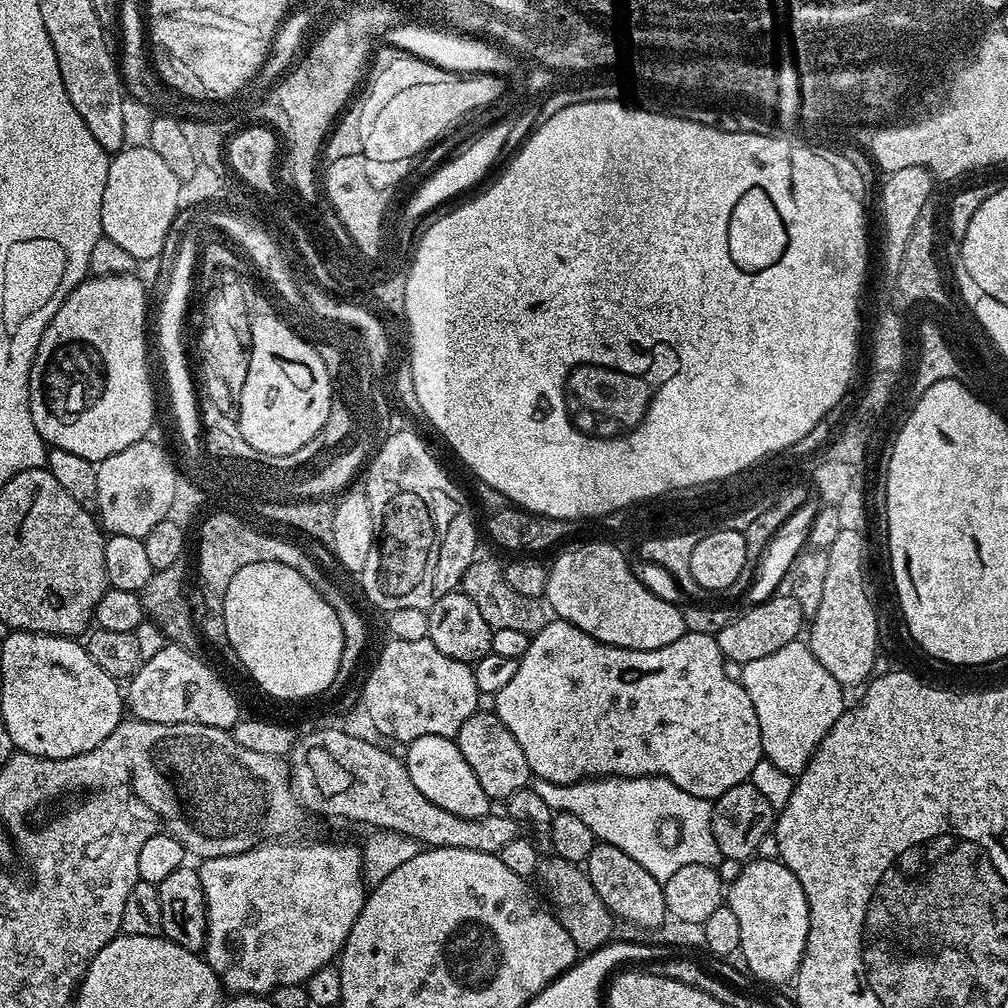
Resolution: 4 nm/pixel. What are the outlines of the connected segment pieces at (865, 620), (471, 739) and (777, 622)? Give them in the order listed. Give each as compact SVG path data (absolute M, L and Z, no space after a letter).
M852 526L841 527L828 545L822 602L810 617L806 628L806 643L814 658L818 658L818 662L822 662L822 666L826 666L826 670L830 670L830 674L834 674L834 678L842 686L863 685L869 679L870 668L881 647L876 608L864 585L864 536L856 530Z
M478 710L466 722L462 722L462 730L454 737L458 750L462 750L462 758L470 765L470 770L478 778L478 786L488 795L489 801L507 801L510 794L529 787L532 771L526 762L526 754L522 754L522 746L518 746L514 734L506 730L506 726L496 717L495 711Z
M773 594L768 600L745 608L741 616L740 613L733 615L730 626L722 626L722 630L715 635L725 661L732 663L733 660L736 666L755 662L757 658L766 658L766 654L774 654L774 650L782 650L782 646L801 635L806 624L798 602L794 602L794 598L787 594Z

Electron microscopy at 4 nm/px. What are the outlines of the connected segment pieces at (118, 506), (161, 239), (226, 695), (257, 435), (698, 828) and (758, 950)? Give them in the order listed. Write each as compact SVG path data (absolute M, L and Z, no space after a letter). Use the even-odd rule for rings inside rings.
M152 438L134 442L134 446L126 446L126 450L118 450L118 454L99 461L98 494L94 501L95 507L100 507L99 523L117 536L142 538L150 534L158 522L169 519L168 511L176 500L176 472L178 476L178 468L172 465L167 450Z
M150 147L121 148L108 161L106 190L102 195L103 235L109 240L118 242L118 246L122 246L122 250L127 250L138 262L155 261L166 242L166 234L178 219L176 211L181 211L182 207L179 202L181 183L180 177L174 174L174 170L170 170L170 166L166 166L162 158L158 158L154 149Z
M165 643L158 654L147 657L141 663L139 670L132 675L132 679L126 684L126 708L137 720L146 722L158 722L159 724L205 724L215 728L230 730L236 721L241 719L240 704L236 696L216 677L212 668L203 664L201 657L194 653L188 653L176 644Z
M255 317L252 324L252 342L247 360L246 386L242 386L238 427L242 438L262 454L294 454L301 446L306 446L323 431L330 414L333 394L333 380L327 373L326 365L319 357L318 350L309 351L300 340L273 319Z
M610 776L580 780L577 784L536 780L534 787L553 813L574 814L574 818L590 826L597 841L626 850L626 854L630 854L642 870L650 870L656 880L668 880L682 866L691 863L712 868L721 863L722 857L711 832L713 805L694 794L686 794L686 790L674 786L667 776ZM664 819L676 820L676 828L660 833Z
M752 858L743 865L744 868L729 883L726 888L726 907L734 910L738 918L738 927L742 933L739 955L744 956L748 968L760 980L765 980L772 986L780 986L783 980L791 981L800 969L800 959L804 957L808 941L808 903L806 894L794 878L788 867L776 858Z

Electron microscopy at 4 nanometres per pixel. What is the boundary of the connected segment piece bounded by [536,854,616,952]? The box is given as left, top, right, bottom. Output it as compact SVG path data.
M550 854L541 857L536 876L547 894L556 903L554 914L566 932L570 934L571 940L575 942L579 951L592 951L613 939L612 934L614 926L616 926L615 917L598 898L594 886L590 885L587 873L579 865L572 864L555 854Z

